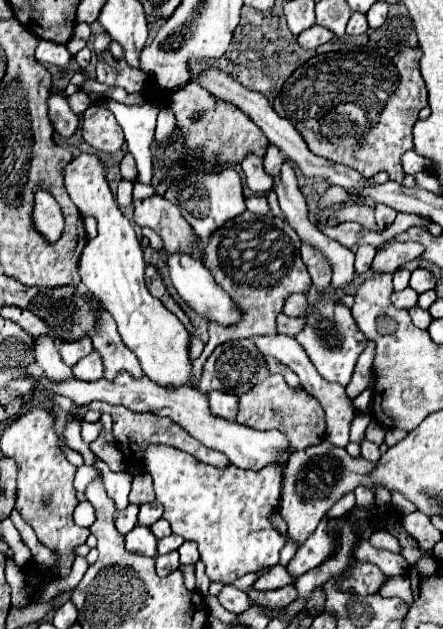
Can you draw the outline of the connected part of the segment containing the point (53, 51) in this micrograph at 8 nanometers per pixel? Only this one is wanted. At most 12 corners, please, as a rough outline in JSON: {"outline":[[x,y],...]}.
{"outline":[[40,40],[38,62],[68,70],[72,60],[66,46]]}

